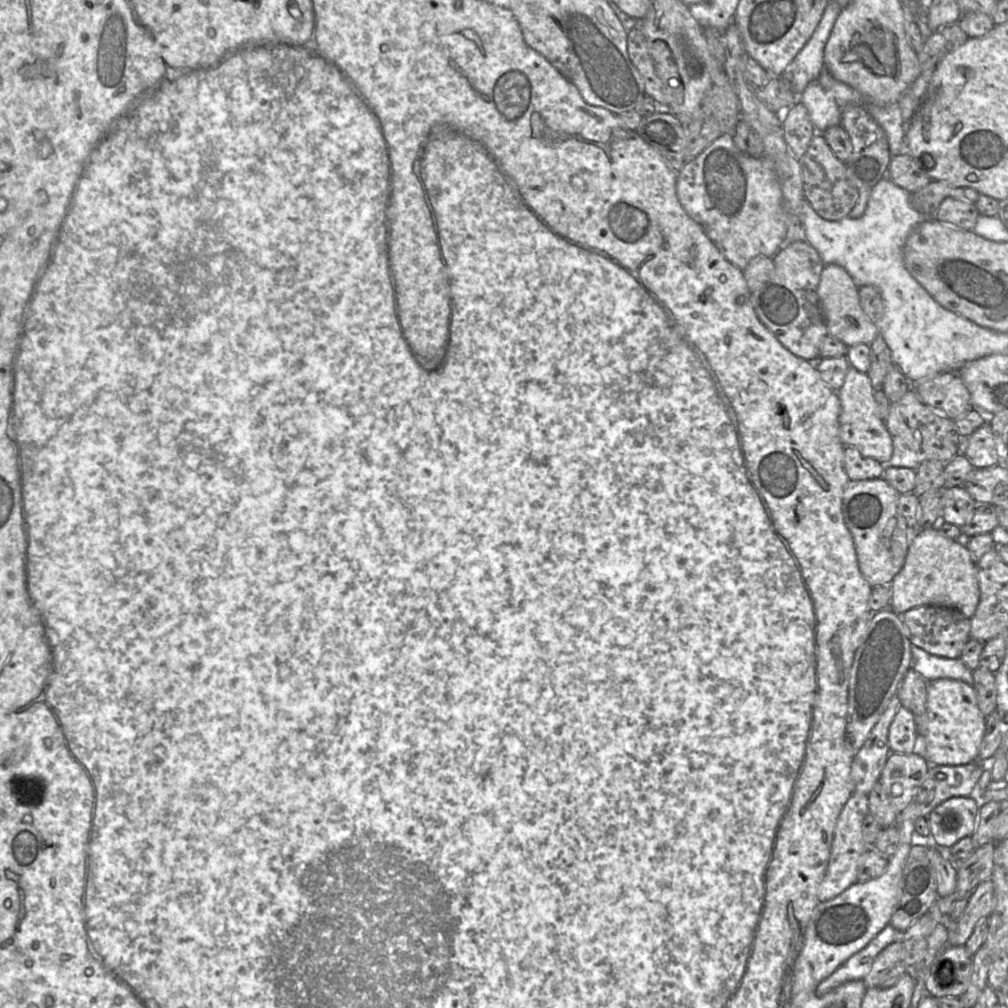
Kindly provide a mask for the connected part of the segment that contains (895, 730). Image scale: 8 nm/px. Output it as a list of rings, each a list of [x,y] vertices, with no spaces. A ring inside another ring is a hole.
[[[901,705],[889,727],[888,745],[891,752],[899,754],[915,753],[920,748],[914,716]]]

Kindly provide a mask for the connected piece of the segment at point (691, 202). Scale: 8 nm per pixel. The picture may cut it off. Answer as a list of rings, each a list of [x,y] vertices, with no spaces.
[[[733,133],[721,134],[695,158],[688,160],[676,176],[676,193],[685,212],[701,226],[720,253],[741,270],[758,255],[773,257],[782,247],[787,231],[783,195],[773,162],[766,156],[751,157],[734,144]]]

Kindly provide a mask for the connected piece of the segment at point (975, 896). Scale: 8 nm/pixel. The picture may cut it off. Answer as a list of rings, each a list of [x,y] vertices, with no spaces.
[[[987,879],[980,883],[971,893],[964,913],[957,922],[957,929],[953,932],[948,932],[948,946],[964,946],[972,935],[977,922],[991,914],[995,902],[993,882],[991,879]]]

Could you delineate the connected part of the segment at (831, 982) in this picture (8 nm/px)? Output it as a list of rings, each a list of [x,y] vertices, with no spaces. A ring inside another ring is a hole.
[[[890,924],[882,929],[863,949],[852,955],[844,964],[823,980],[815,989],[817,996],[823,996],[834,988],[853,980],[863,980],[870,972],[879,953],[899,939],[899,933]]]

